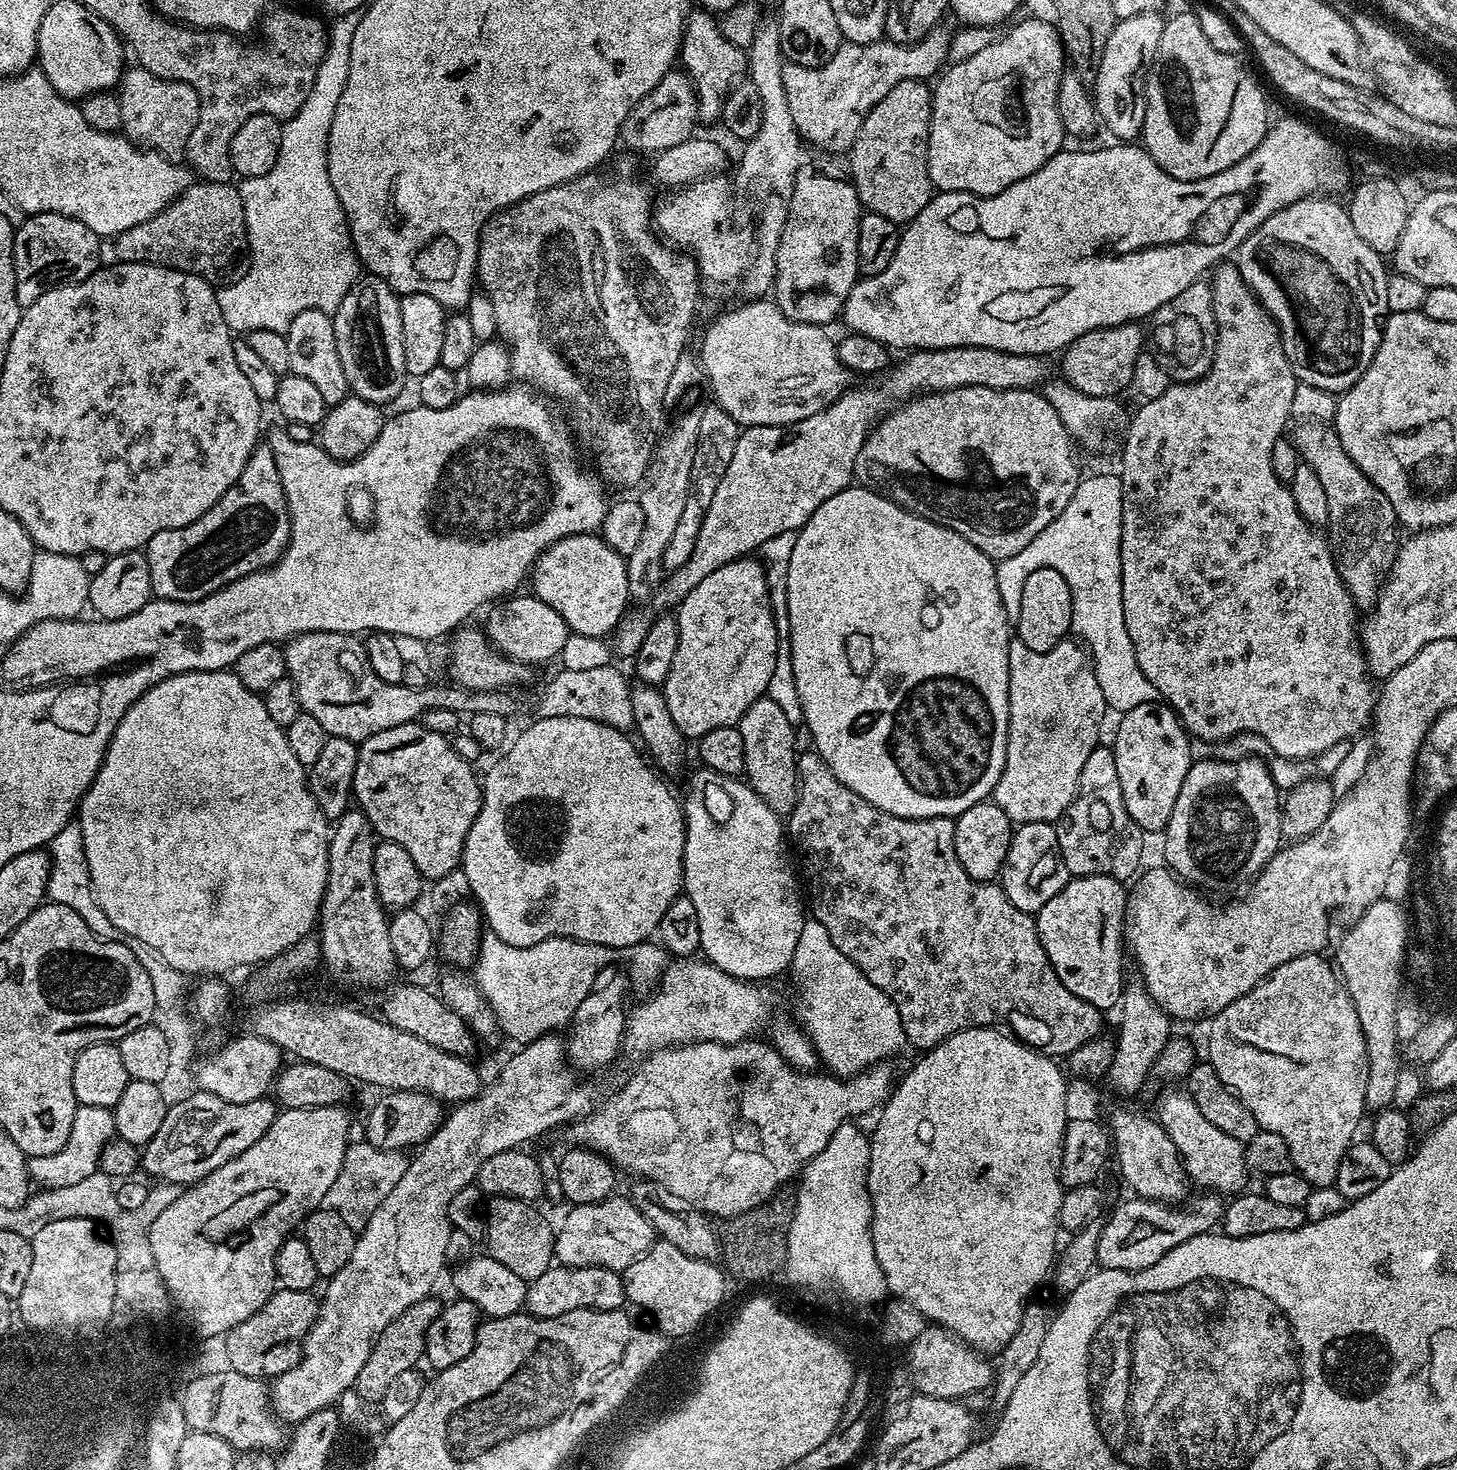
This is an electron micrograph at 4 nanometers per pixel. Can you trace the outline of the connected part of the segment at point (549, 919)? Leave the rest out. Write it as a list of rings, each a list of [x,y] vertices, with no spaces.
[[[552,717],[533,719],[533,724],[529,728],[524,728],[520,732],[520,737],[516,741],[513,739],[507,745],[506,751],[492,764],[492,769],[482,776],[482,799],[480,801],[480,809],[474,818],[474,826],[470,826],[470,834],[466,834],[466,842],[462,850],[462,858],[460,859],[460,868],[464,872],[464,880],[468,883],[468,888],[472,891],[471,899],[478,905],[483,923],[494,934],[498,934],[498,938],[502,938],[502,942],[506,942],[510,946],[518,946],[525,948],[526,946],[534,946],[543,940],[549,940],[555,936],[565,936],[571,940],[581,940],[587,944],[601,944],[613,950],[627,950],[633,948],[635,944],[643,944],[649,939],[648,936],[659,929],[662,922],[662,914],[666,914],[666,910],[670,910],[670,902],[674,902],[677,896],[681,895],[682,885],[684,883],[684,810],[681,801],[674,793],[668,789],[668,784],[663,775],[646,759],[645,753],[639,747],[632,745],[633,737],[625,734],[623,731],[604,725],[600,721],[594,721],[590,718],[580,717]]]

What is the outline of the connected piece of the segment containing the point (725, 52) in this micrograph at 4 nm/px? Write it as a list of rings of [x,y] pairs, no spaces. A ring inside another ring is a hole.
[[[692,10],[684,22],[684,34],[680,41],[679,59],[683,67],[700,68],[700,82],[696,93],[699,119],[719,121],[724,108],[724,99],[733,84],[748,72],[748,54],[723,37],[720,21],[713,13]]]

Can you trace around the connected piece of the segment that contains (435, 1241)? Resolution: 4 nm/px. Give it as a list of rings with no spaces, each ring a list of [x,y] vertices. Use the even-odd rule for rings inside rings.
[[[556,1034],[540,1036],[516,1050],[520,1052],[514,1053],[505,1062],[504,1069],[489,1088],[487,1085],[480,1095],[455,1105],[441,1120],[437,1132],[419,1145],[415,1153],[417,1156],[409,1159],[406,1174],[402,1174],[402,1182],[386,1194],[366,1226],[359,1229],[356,1245],[346,1266],[342,1266],[342,1270],[335,1272],[325,1283],[328,1285],[324,1288],[324,1297],[319,1297],[316,1321],[304,1340],[304,1355],[299,1364],[271,1381],[270,1408],[281,1421],[295,1426],[315,1411],[335,1405],[341,1394],[355,1385],[358,1370],[362,1370],[366,1358],[370,1358],[370,1350],[378,1334],[382,1334],[382,1330],[386,1330],[398,1314],[414,1306],[414,1302],[433,1295],[432,1287],[439,1282],[448,1260],[448,1243],[453,1230],[448,1207],[462,1186],[475,1181],[482,1162],[499,1152],[519,1149],[527,1145],[524,1144],[527,1140],[536,1140],[543,1132],[550,1131],[555,1124],[562,1126],[583,1117],[593,1107],[594,1100],[588,1097],[587,1090],[576,1084],[577,1077],[570,1071],[565,1059],[565,1041],[558,1037]]]

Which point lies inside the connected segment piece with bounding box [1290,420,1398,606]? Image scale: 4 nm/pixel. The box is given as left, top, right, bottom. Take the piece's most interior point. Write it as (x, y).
(1361, 528)

